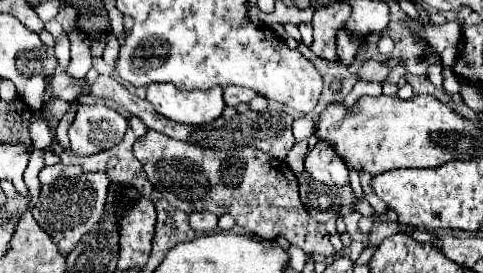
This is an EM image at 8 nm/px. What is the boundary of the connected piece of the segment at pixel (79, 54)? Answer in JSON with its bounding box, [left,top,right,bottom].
[66,30,92,78]

